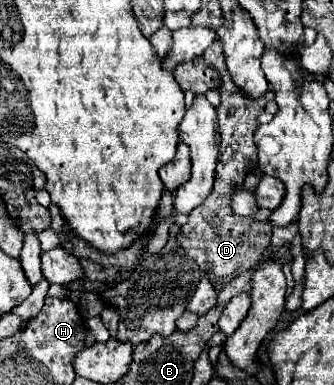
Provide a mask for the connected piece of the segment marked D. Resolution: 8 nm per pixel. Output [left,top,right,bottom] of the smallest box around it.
[177,40,273,276]

